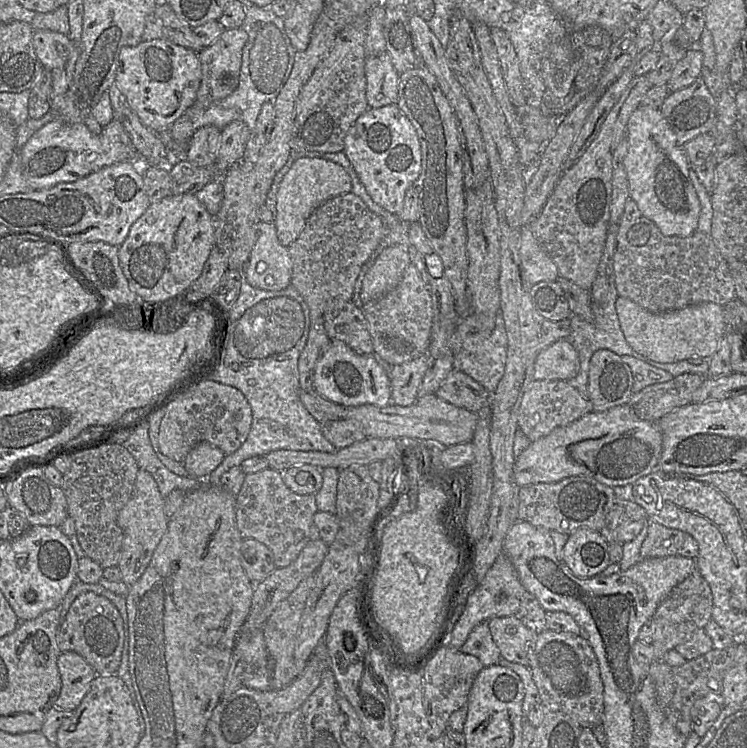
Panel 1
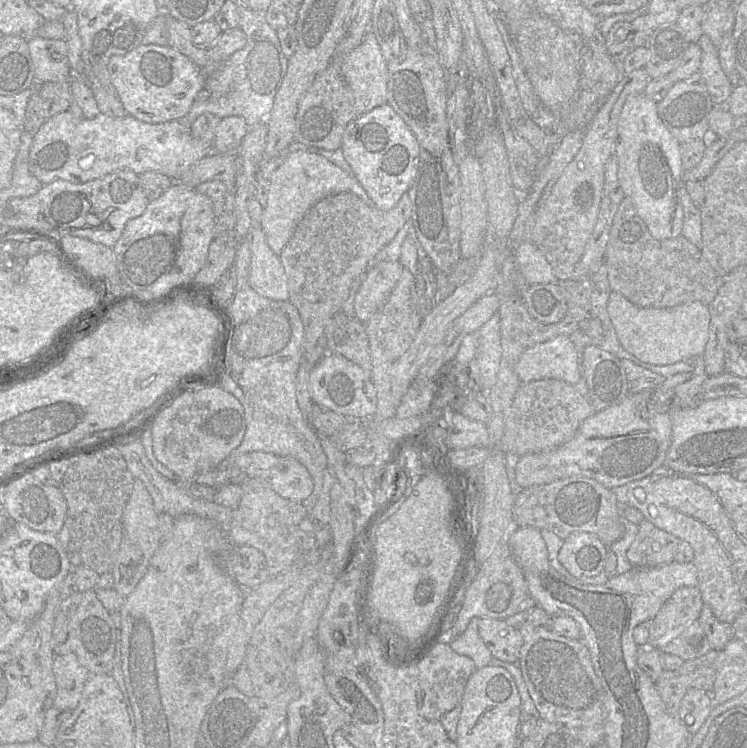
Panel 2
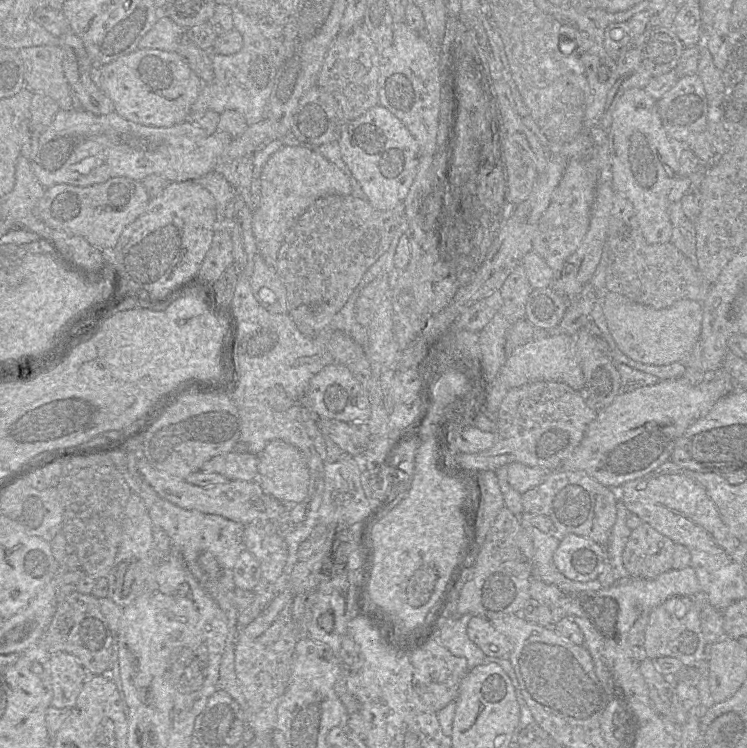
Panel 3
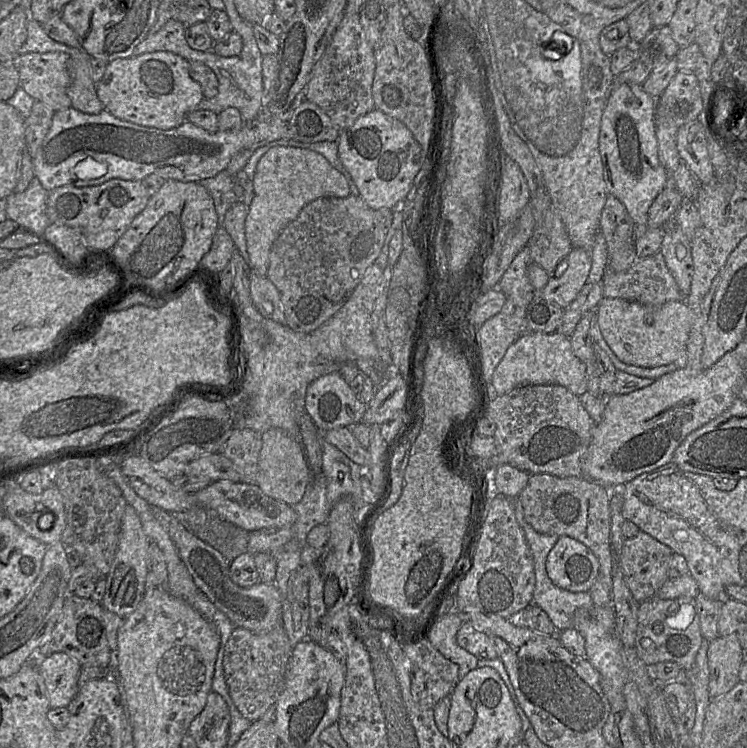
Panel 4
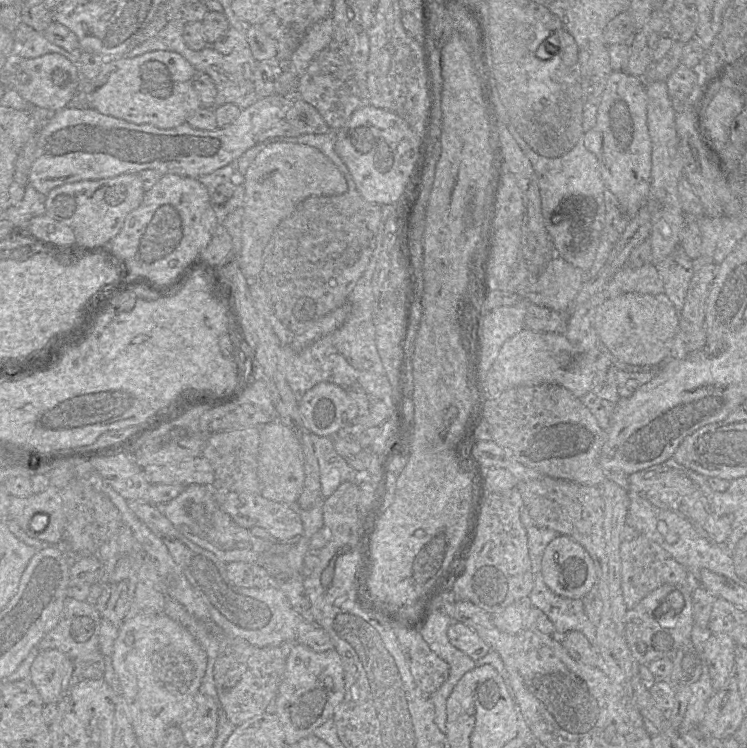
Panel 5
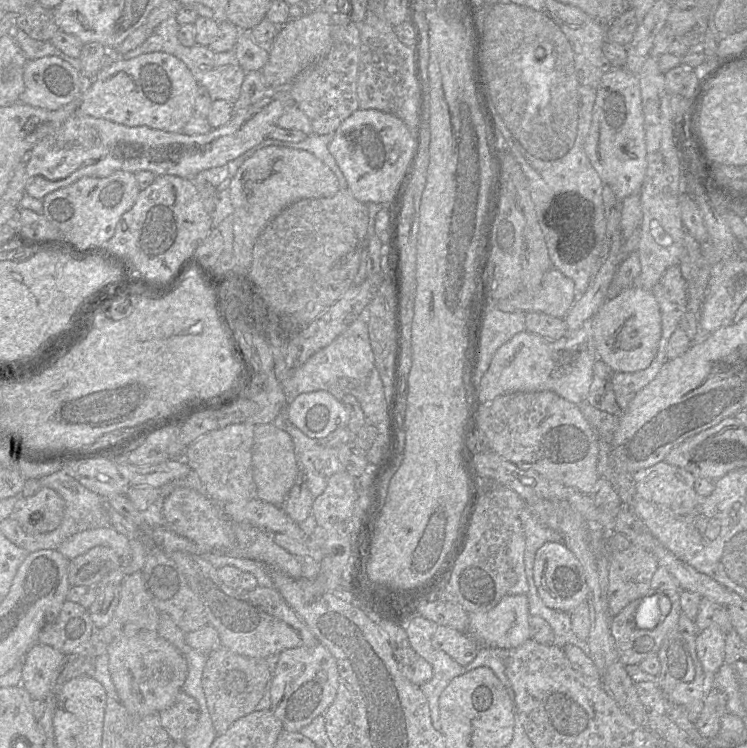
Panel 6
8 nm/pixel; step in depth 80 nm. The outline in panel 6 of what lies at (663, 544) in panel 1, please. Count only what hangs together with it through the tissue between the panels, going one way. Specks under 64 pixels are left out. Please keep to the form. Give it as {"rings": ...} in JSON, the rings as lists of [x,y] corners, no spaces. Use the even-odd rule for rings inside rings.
{"rings":[[[639,546],[614,551],[610,557],[606,594],[609,615],[616,616],[628,604],[646,596],[658,567],[655,556]]]}

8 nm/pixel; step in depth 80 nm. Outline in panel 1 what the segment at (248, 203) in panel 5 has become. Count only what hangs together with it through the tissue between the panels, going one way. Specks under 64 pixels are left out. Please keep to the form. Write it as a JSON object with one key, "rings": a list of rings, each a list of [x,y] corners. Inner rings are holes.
{"rings":[[[319,157],[296,159],[282,178],[277,191],[274,224],[280,243],[288,247],[297,239],[307,219],[319,205],[350,191],[351,178],[341,165]]]}

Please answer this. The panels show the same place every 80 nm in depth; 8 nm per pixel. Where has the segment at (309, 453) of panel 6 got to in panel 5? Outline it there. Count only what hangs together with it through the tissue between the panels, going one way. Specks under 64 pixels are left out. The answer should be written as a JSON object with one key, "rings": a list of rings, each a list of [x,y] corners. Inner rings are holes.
{"rings":[[[310,433],[320,470],[320,491],[325,499],[332,495],[343,482],[359,484],[367,478],[367,472],[352,468],[336,451],[333,438]]]}

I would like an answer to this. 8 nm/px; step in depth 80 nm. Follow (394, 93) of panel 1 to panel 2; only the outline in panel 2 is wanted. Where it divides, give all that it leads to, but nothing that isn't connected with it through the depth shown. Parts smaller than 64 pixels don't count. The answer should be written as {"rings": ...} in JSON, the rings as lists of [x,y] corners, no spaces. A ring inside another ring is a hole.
{"rings":[[[368,31],[361,44],[344,56],[342,72],[353,92],[357,115],[386,103],[387,61],[372,32]]]}

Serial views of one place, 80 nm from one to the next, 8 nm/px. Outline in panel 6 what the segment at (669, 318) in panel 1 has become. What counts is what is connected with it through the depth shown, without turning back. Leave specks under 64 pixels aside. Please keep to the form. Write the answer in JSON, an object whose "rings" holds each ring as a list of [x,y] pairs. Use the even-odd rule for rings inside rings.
{"rings":[[[636,286],[608,298],[592,318],[598,358],[613,372],[635,372],[647,368],[655,357],[662,332],[662,314],[652,291]]]}

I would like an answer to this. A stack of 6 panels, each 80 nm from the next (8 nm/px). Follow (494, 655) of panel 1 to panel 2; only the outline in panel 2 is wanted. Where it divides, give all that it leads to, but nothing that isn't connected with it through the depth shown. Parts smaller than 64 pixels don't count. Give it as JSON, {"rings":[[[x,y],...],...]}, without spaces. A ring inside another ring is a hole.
{"rings":[[[480,617],[471,619],[466,630],[449,641],[451,649],[460,655],[471,658],[476,669],[489,665],[492,654],[479,636],[478,625]]]}

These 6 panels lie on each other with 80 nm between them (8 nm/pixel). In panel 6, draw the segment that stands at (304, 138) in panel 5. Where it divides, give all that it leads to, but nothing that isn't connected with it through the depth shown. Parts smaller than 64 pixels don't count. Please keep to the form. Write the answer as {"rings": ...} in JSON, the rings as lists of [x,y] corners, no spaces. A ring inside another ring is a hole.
{"rings":[[[331,132],[324,135],[317,135],[315,133],[310,134],[301,142],[287,142],[277,140],[273,138],[264,139],[264,145],[261,149],[266,146],[276,145],[294,149],[302,149],[312,153],[318,159],[320,159],[325,165],[327,165],[331,171],[335,174],[338,179],[340,189],[348,189],[348,183],[336,163],[335,158],[330,153],[329,145],[334,138],[335,132]]]}

